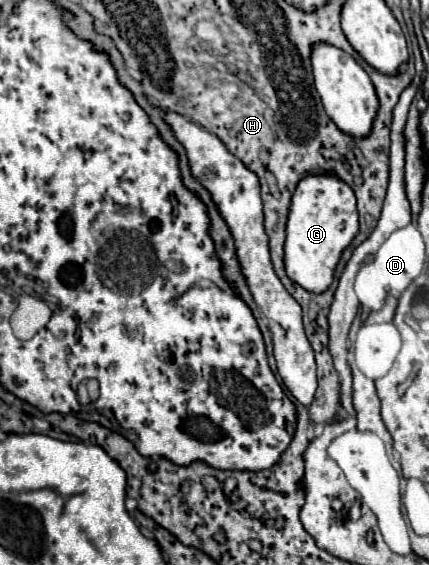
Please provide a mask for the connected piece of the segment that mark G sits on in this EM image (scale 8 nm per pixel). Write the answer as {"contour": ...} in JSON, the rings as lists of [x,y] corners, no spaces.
{"contour":[[[308,175],[298,183],[298,189],[294,191],[292,197],[292,207],[288,215],[288,225],[286,225],[286,245],[284,245],[284,263],[286,263],[286,273],[288,277],[304,287],[310,293],[324,293],[332,281],[334,281],[334,269],[340,261],[342,251],[352,243],[352,239],[358,233],[358,211],[356,211],[356,197],[352,189],[342,183],[334,175]]]}

